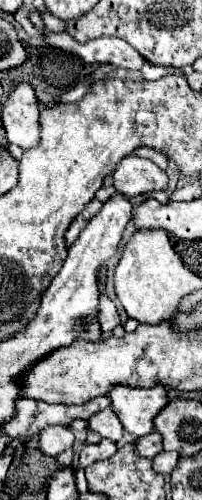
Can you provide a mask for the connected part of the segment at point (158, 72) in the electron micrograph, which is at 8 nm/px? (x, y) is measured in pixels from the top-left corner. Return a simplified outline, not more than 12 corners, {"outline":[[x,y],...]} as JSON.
{"outline":[[145,62],[145,80],[156,81],[166,75],[183,76],[181,68],[155,66]]}

